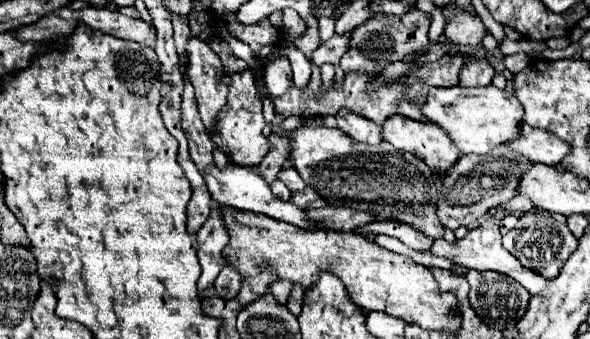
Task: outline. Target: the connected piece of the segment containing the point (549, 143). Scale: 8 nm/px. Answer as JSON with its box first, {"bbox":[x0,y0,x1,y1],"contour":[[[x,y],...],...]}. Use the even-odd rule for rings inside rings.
{"bbox":[506,124,572,166],"contour":[[[524,124],[524,132],[522,132],[520,140],[506,144],[506,148],[514,150],[520,156],[530,158],[532,162],[540,162],[540,164],[548,164],[548,166],[558,164],[572,150],[572,146],[568,142],[554,136],[552,132],[538,130],[538,128],[526,126],[526,124]]]}

